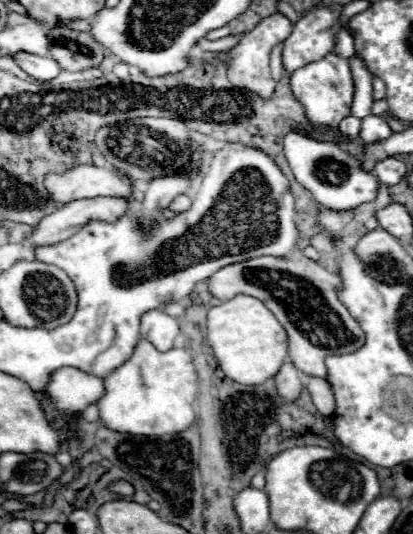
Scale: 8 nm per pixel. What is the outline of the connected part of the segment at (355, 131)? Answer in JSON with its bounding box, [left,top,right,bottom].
[339,116,361,138]

